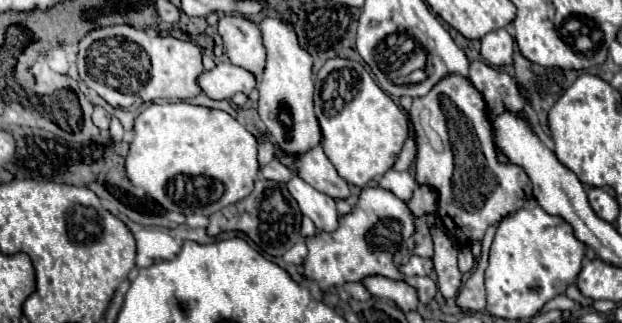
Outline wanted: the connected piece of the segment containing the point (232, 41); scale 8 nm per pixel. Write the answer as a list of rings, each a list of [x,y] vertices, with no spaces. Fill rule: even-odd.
[[[224,16],[218,20],[218,32],[230,62],[260,76],[266,60],[260,28],[242,16]]]

